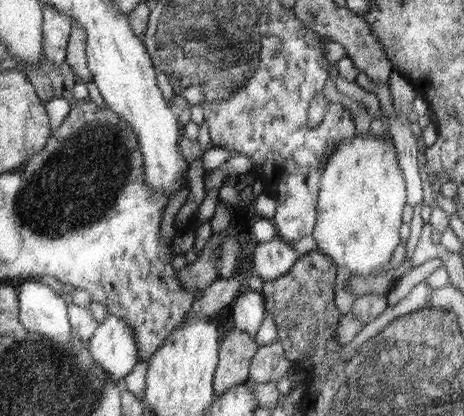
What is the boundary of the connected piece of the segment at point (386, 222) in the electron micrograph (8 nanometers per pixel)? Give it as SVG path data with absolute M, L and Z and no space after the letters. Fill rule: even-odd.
M357 134L353 141L343 144L330 157L320 180L318 223L311 235L317 250L331 256L331 260L343 273L355 274L355 277L384 273L395 248L401 244L403 208L407 203L407 184L393 142L387 142L385 136Z

